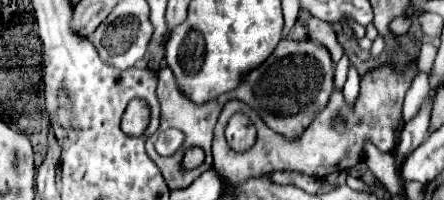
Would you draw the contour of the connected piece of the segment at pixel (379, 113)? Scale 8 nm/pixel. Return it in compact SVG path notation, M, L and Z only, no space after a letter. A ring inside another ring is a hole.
M411 64L407 70L397 72L393 66L383 66L375 72L369 72L361 80L361 94L355 102L355 108L349 108L341 92L333 92L329 104L319 112L319 116L311 122L307 132L299 140L283 140L277 132L271 132L271 128L265 126L265 122L259 118L255 110L251 110L245 102L239 100L229 100L225 108L221 110L221 116L215 126L215 140L213 140L213 160L215 160L215 170L227 180L229 184L241 184L249 178L259 178L275 170L295 170L303 172L315 178L325 178L325 174L339 172L339 170L349 170L355 164L361 162L363 158L363 144L371 140L381 152L391 152L397 144L395 128L401 122L401 106L403 106L403 96L409 90L413 78L415 78L417 66ZM237 110L247 112L251 116L253 124L257 126L257 140L251 146L251 150L245 152L235 152L229 148L225 140L225 120L229 120ZM341 116L345 122L343 134L333 128L333 118Z

